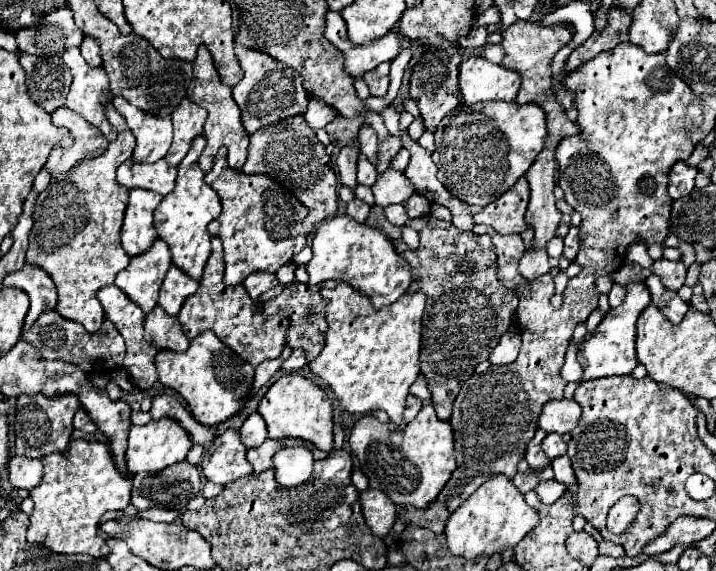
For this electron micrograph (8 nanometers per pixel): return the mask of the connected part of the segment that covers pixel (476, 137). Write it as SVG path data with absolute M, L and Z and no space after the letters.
M461 103L451 115L445 115L435 129L437 149L431 159L439 169L437 179L457 199L485 207L527 173L535 155L543 149L545 135L545 111L535 103Z

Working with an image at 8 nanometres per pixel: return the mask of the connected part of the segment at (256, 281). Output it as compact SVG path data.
M259 271L259 275L249 275L249 277L243 281L243 285L245 285L249 297L255 301L261 293L277 287L277 285L279 285L279 279L277 279L275 273L265 273L265 271L261 273L261 271Z

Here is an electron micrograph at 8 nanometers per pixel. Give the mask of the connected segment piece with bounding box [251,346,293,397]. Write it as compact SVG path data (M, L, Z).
M285 347L279 358L263 361L257 369L255 369L255 381L253 381L253 389L251 389L251 397L273 377L273 375L281 369L281 365L284 359L287 359L291 353L290 347Z

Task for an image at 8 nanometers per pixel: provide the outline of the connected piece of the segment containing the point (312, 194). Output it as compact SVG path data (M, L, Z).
M301 115L281 119L271 127L263 127L263 131L255 131L255 135L249 139L249 155L241 171L247 175L267 173L291 189L295 197L309 207L309 215L303 223L307 235L313 233L323 219L337 213L337 179L333 173L331 157L325 153L325 145L317 141L315 131L305 123Z

